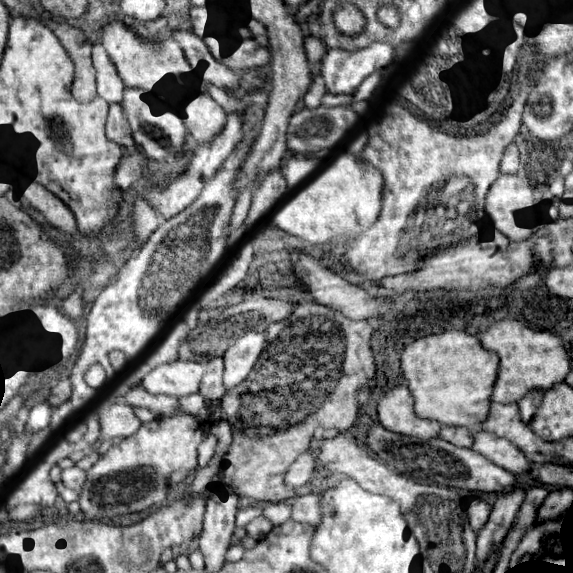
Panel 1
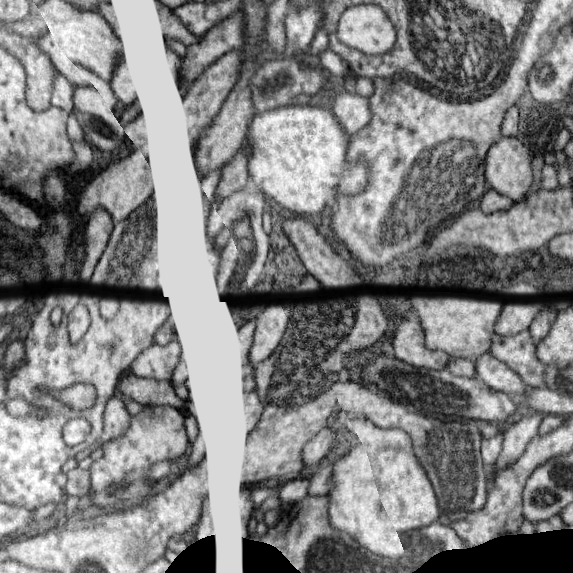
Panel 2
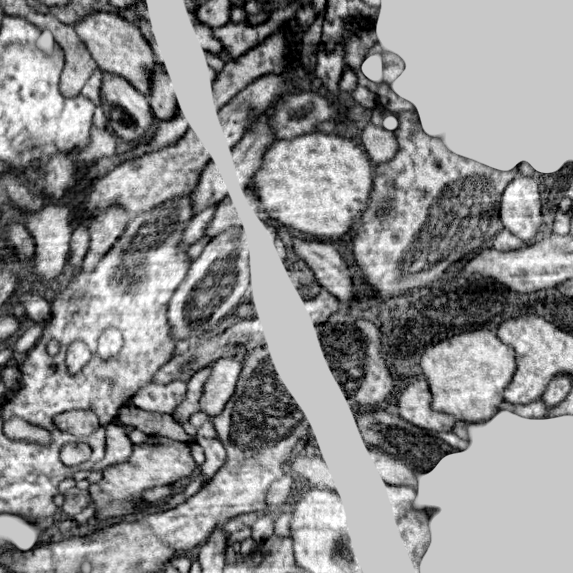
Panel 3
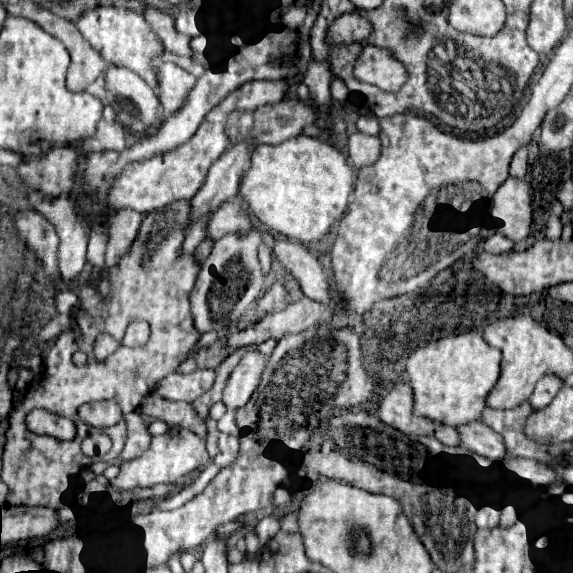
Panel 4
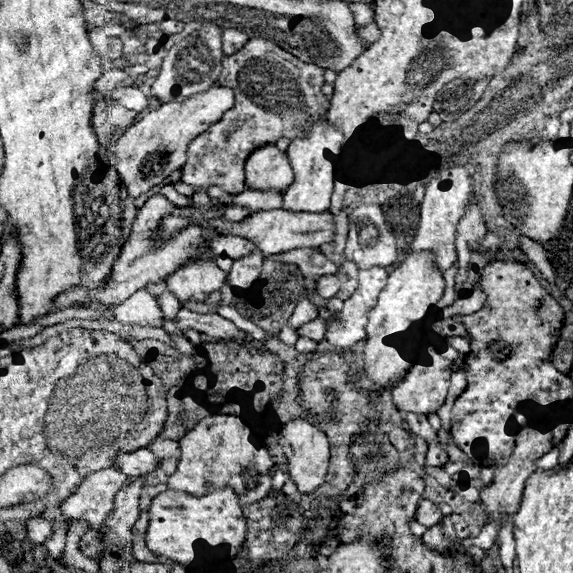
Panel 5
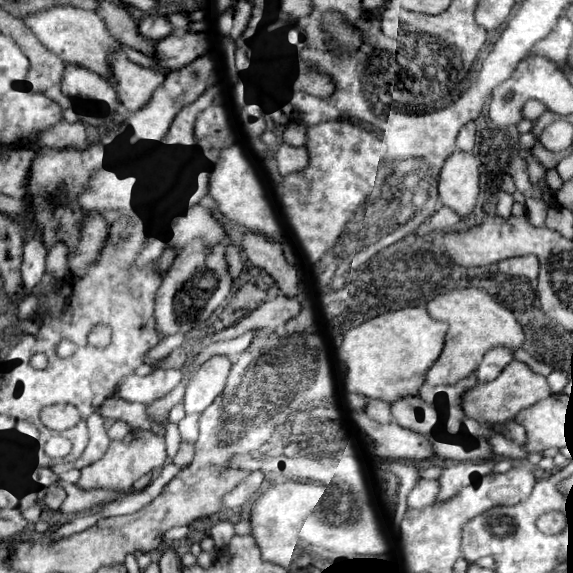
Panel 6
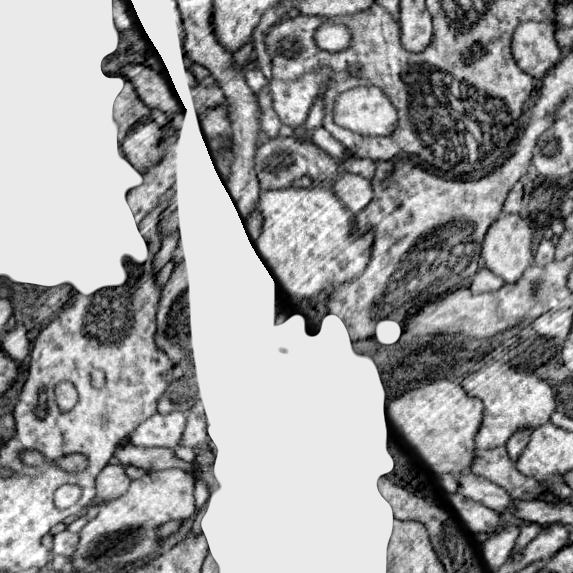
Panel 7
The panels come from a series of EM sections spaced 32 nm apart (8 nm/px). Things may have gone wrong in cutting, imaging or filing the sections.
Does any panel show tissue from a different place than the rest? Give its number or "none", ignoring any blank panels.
5

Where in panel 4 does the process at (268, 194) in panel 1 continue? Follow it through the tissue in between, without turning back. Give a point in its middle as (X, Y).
(230, 219)

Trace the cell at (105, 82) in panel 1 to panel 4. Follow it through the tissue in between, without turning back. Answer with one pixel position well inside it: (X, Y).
(97, 89)

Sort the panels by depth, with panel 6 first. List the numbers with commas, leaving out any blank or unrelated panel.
6, 4, 3, 2, 7, 1

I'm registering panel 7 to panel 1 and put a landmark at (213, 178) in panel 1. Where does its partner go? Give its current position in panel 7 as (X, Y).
(150, 210)

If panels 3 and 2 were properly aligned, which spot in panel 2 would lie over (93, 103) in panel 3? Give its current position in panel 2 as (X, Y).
(65, 113)

